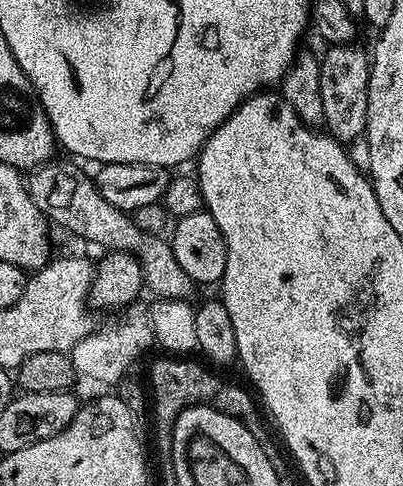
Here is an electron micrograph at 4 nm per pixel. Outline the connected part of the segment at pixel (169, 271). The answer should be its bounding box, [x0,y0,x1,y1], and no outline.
[26,162,197,300]

